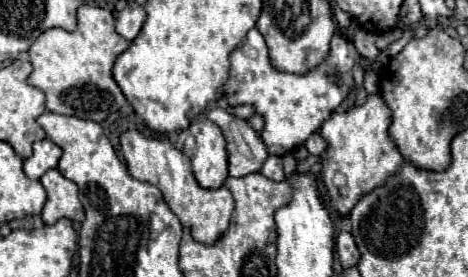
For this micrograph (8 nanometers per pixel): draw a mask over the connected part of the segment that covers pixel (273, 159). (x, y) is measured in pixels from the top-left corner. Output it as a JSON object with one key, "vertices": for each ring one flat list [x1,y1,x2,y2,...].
{"vertices":[[269,156,267,162,263,164,261,174,267,176,269,180,273,180,273,182,283,182,285,174,283,174,283,162,281,162,281,158,279,156]]}

